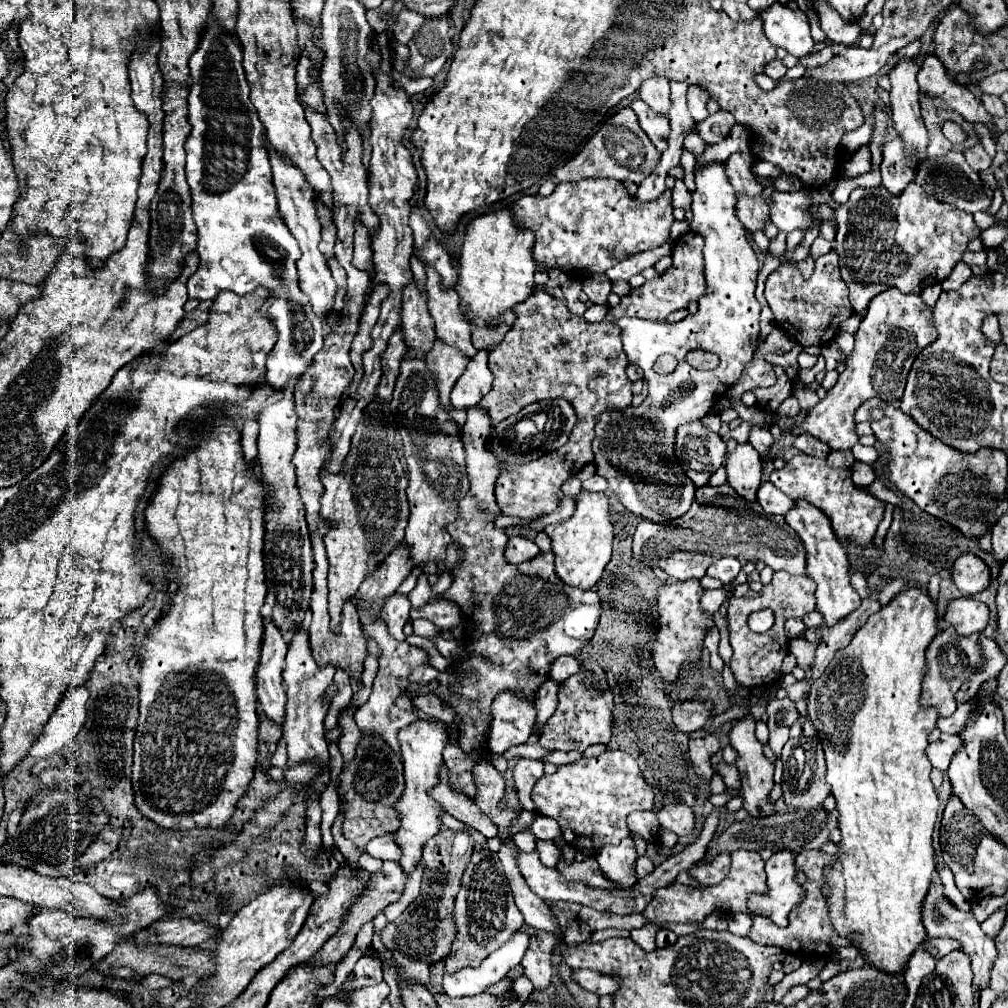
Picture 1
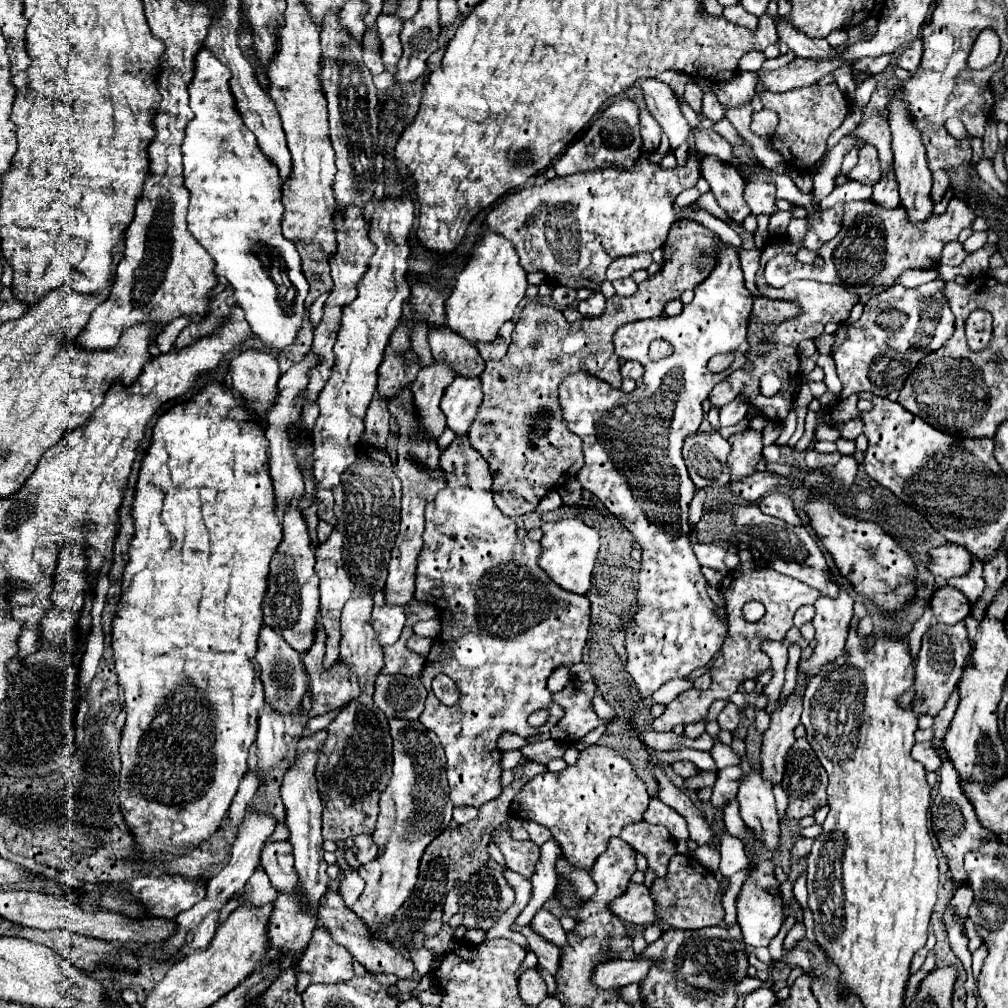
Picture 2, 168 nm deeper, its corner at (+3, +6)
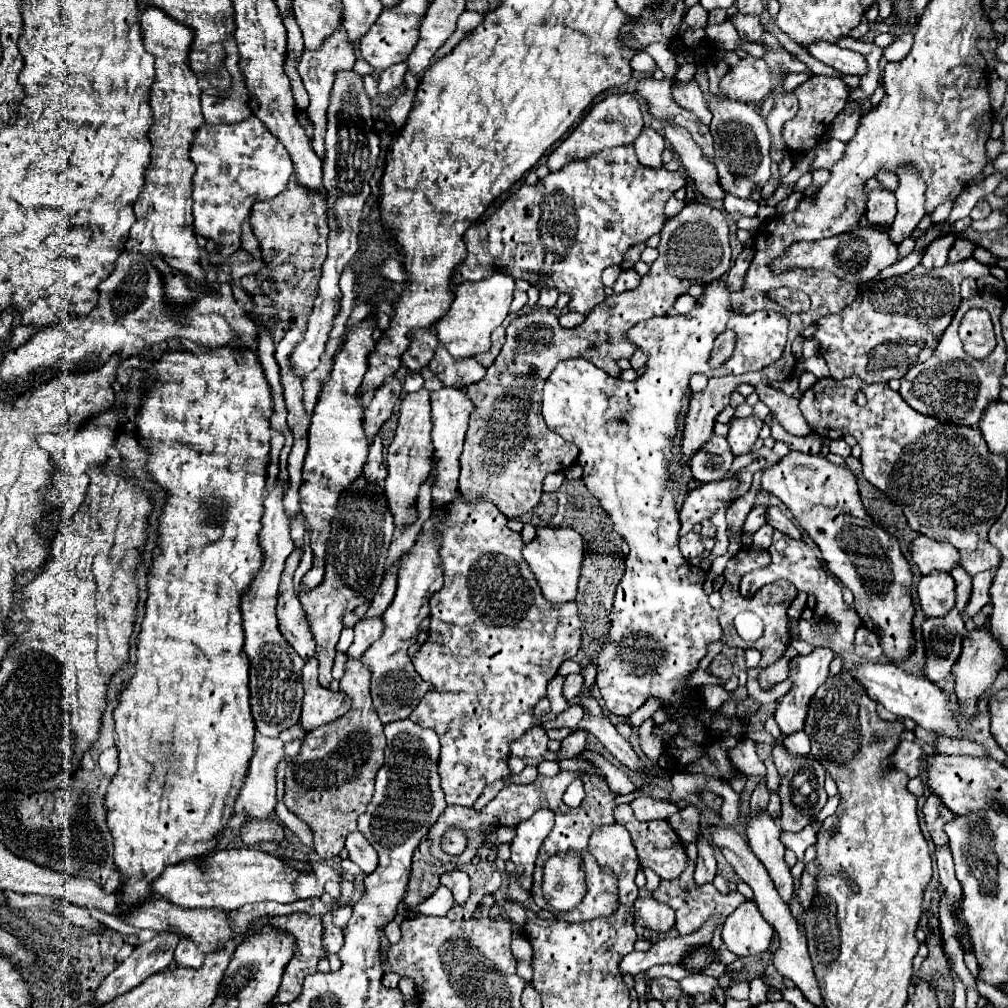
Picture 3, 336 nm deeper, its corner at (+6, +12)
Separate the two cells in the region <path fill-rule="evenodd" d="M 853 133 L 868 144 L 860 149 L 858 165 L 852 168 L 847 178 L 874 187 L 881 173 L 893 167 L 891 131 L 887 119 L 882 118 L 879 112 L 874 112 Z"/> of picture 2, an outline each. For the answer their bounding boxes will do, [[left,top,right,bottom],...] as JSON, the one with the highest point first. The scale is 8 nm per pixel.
[[853,112,893,173],[847,144,881,187]]

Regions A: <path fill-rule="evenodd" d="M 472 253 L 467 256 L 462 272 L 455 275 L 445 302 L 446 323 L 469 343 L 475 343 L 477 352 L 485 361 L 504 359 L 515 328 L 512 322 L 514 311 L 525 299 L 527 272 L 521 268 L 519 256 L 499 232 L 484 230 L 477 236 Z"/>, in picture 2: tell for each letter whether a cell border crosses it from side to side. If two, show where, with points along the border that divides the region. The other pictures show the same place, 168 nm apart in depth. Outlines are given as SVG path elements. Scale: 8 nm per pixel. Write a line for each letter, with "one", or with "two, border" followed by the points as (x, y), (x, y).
A: two, border (511, 320), (509, 319), (497, 331), (493, 339), (487, 342), (479, 340), (475, 343)

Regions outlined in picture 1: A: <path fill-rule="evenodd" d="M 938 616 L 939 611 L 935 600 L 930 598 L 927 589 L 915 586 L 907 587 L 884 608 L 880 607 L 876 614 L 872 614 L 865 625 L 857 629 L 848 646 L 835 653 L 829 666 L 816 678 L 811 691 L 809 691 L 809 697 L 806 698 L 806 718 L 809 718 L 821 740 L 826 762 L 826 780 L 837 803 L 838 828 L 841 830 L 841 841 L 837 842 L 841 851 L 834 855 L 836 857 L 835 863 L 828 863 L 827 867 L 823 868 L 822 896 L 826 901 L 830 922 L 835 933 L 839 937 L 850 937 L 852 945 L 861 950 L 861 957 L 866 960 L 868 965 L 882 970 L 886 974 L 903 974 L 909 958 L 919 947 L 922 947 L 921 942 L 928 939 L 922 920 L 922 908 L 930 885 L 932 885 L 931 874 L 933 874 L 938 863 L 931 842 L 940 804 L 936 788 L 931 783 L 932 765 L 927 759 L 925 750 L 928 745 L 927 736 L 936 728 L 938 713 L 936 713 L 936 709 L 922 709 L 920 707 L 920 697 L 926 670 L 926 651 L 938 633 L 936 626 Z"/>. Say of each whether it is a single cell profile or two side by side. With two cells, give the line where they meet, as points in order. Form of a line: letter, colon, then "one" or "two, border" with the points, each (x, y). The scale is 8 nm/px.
A: one

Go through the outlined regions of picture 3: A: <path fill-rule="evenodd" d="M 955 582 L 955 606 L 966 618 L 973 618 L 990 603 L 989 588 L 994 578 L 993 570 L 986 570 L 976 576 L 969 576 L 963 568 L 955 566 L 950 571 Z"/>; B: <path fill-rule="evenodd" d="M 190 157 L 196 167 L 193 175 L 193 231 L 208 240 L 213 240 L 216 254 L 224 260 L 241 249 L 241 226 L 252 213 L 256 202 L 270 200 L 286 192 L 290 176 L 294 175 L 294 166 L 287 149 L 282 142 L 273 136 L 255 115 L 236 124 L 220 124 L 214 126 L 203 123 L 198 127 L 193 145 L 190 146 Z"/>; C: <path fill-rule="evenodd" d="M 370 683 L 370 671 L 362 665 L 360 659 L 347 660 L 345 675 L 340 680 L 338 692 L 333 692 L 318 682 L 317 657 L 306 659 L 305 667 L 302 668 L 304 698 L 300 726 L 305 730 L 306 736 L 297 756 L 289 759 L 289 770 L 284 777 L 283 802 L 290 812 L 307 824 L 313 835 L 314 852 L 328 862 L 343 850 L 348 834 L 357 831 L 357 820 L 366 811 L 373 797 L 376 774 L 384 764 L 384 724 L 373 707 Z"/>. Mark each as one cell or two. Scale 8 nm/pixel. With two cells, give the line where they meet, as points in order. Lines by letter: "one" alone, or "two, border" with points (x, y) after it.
A: two, border (972, 577), (970, 596), (964, 607), (963, 615)
B: one
C: two, border (339, 692), (343, 693), (349, 700), (348, 712), (306, 733)

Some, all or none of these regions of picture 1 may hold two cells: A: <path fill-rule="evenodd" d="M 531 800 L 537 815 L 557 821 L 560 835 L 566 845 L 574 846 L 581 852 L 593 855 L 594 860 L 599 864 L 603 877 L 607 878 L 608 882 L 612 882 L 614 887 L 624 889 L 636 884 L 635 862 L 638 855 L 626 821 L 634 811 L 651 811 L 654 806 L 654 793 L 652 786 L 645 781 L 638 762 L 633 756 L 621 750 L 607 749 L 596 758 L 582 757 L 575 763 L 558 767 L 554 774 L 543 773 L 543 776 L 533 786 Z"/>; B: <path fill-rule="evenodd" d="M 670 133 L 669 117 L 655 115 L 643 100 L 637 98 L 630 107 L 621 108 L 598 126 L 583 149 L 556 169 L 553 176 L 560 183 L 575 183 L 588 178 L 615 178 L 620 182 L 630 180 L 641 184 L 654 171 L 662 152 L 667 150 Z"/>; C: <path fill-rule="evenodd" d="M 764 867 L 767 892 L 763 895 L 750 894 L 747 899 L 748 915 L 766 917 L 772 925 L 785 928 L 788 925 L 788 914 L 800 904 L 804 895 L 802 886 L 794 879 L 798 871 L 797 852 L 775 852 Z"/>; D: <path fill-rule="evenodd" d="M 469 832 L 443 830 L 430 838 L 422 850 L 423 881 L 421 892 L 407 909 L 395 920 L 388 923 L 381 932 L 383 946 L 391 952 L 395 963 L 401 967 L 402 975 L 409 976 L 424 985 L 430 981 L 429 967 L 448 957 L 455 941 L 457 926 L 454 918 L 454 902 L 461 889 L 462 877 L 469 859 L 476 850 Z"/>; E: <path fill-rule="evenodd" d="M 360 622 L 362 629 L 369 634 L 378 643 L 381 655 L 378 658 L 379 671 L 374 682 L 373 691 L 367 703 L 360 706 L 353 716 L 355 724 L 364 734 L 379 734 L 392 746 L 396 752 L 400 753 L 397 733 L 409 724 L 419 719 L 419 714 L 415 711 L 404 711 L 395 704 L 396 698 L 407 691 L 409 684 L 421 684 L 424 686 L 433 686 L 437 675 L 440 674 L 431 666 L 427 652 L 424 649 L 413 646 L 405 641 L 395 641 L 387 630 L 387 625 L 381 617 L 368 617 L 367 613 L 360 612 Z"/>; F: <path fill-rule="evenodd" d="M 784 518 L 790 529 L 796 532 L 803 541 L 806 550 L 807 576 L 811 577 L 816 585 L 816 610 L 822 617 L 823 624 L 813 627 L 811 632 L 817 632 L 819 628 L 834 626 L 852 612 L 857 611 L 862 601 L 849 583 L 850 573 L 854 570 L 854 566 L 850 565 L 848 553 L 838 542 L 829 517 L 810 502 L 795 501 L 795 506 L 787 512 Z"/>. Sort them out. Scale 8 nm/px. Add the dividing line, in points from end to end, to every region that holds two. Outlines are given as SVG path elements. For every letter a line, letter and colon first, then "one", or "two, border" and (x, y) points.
A: two, border (629, 837), (623, 838), (617, 844), (605, 845), (593, 856)
B: two, border (629, 107), (636, 115), (638, 125), (650, 142), (661, 153)
C: one
D: one
E: one
F: one

